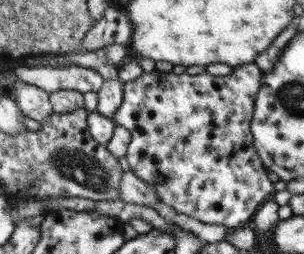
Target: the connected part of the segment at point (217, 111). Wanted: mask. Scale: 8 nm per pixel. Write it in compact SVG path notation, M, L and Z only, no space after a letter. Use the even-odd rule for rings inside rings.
M245 64L227 76L205 72L188 75L153 69L142 72L133 82L122 86L122 99L110 118L115 125L125 127L130 134L125 158L130 171L155 190L159 202L173 207L203 224L216 224L231 229L249 220L258 208L275 192L266 170L252 145L250 122L255 94L259 91L262 73L256 64Z

